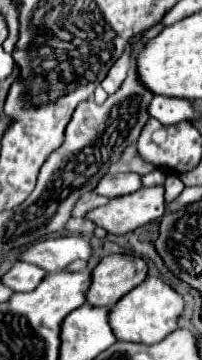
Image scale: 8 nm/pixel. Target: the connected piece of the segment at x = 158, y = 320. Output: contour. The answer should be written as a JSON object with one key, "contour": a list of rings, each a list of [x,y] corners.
{"contour":[[[148,278],[136,290],[132,290],[132,294],[126,294],[120,298],[120,302],[116,302],[116,306],[112,306],[112,330],[116,330],[116,336],[124,342],[160,342],[172,330],[178,330],[178,318],[182,316],[184,308],[186,302],[180,292],[160,278]]]}

